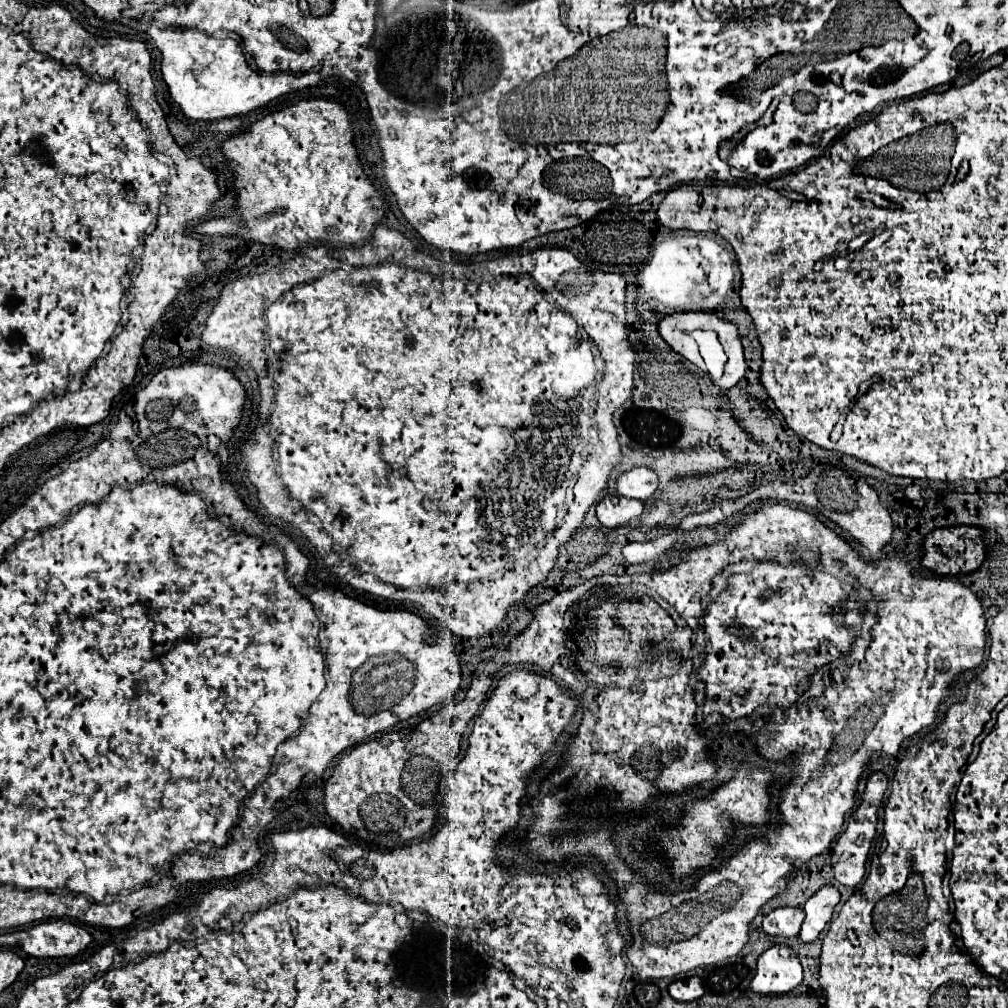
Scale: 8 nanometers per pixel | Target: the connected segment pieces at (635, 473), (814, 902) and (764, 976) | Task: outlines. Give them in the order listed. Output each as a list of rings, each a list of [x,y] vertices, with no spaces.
[[[632,468],[628,472],[622,472],[616,480],[618,494],[626,498],[646,500],[650,498],[658,488],[658,476],[650,468]]]
[[[826,884],[822,886],[804,906],[806,910],[806,920],[800,930],[800,940],[802,942],[812,942],[818,938],[818,934],[824,930],[824,926],[830,922],[834,914],[834,906],[840,902],[840,892],[832,886]]]
[[[776,944],[758,960],[752,990],[758,994],[788,994],[802,982],[802,966],[790,946]]]

